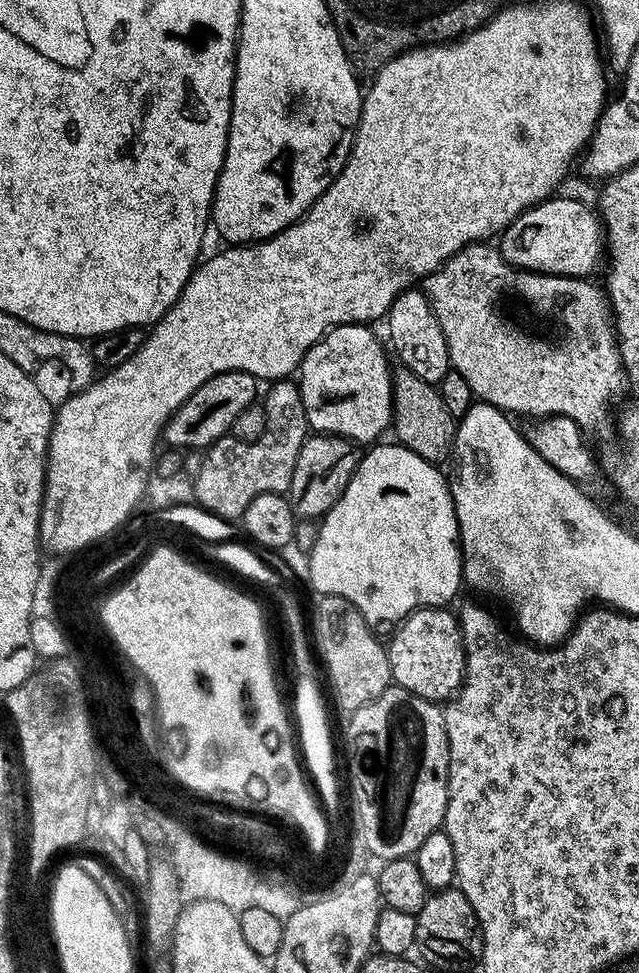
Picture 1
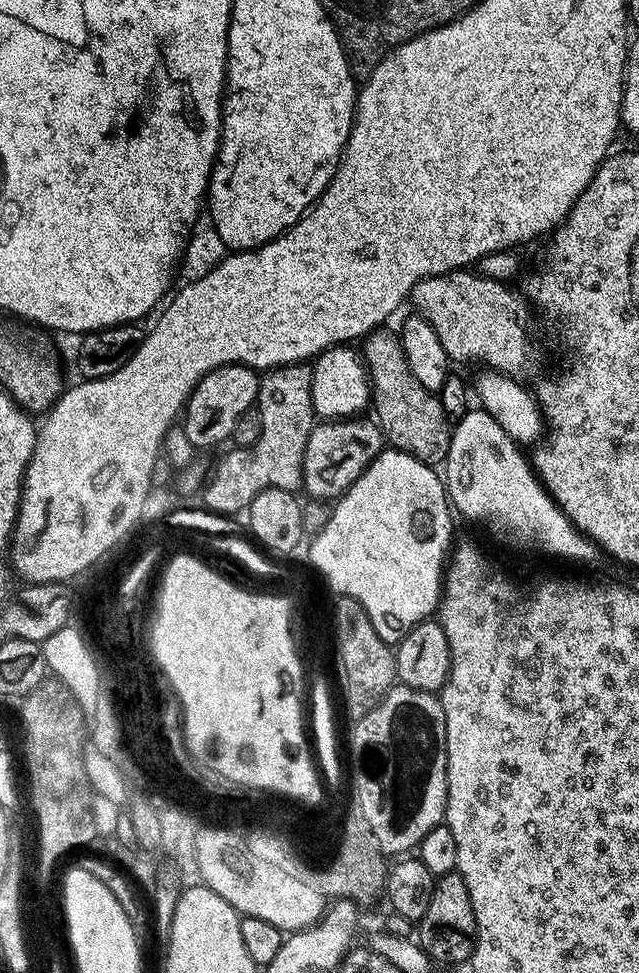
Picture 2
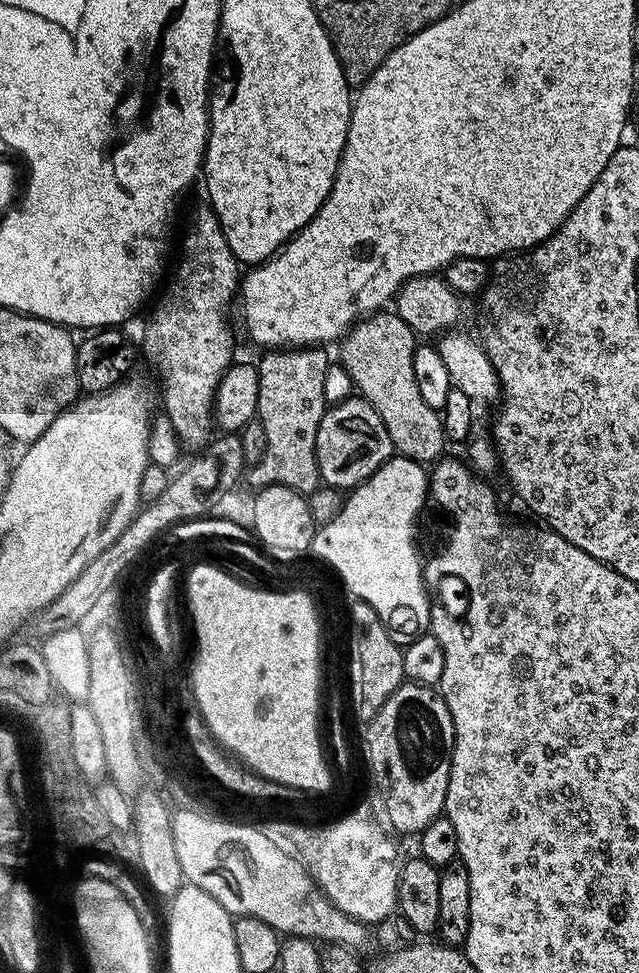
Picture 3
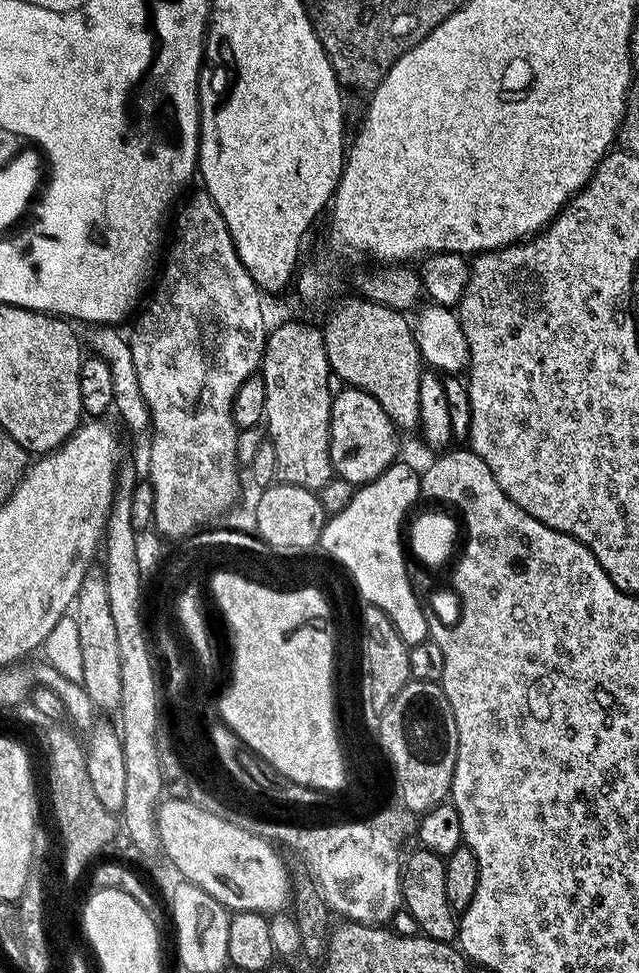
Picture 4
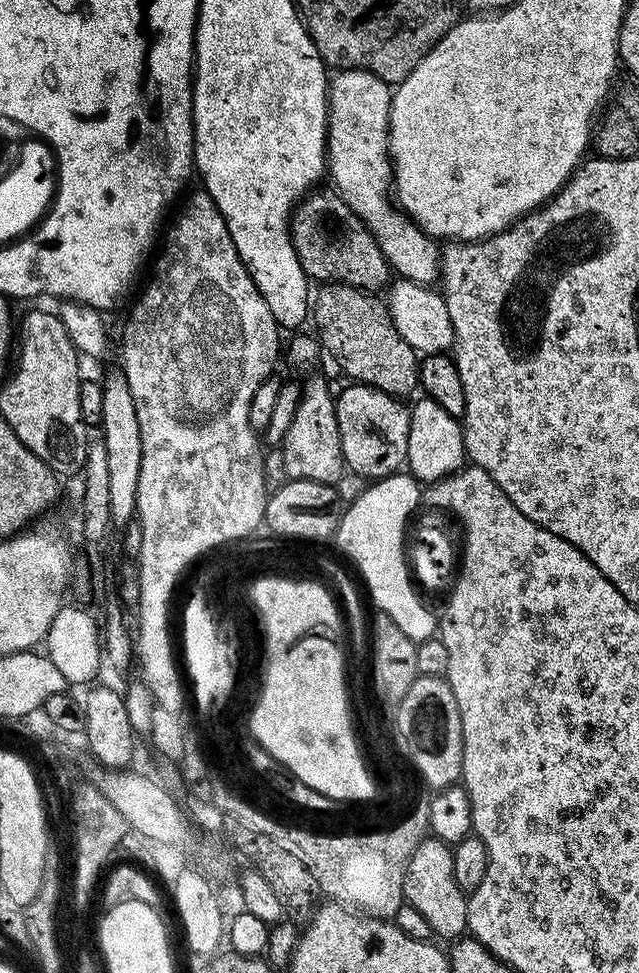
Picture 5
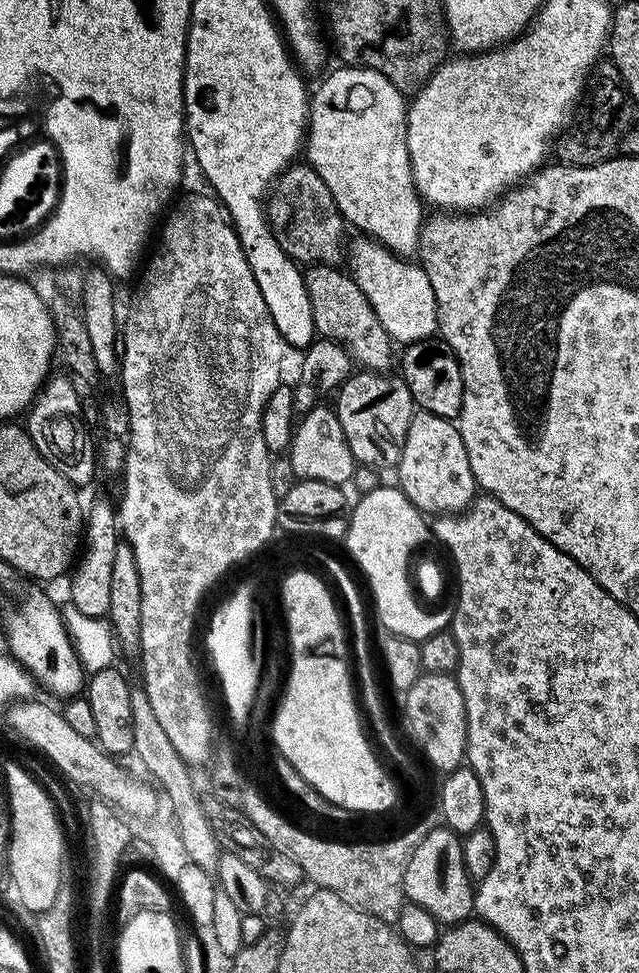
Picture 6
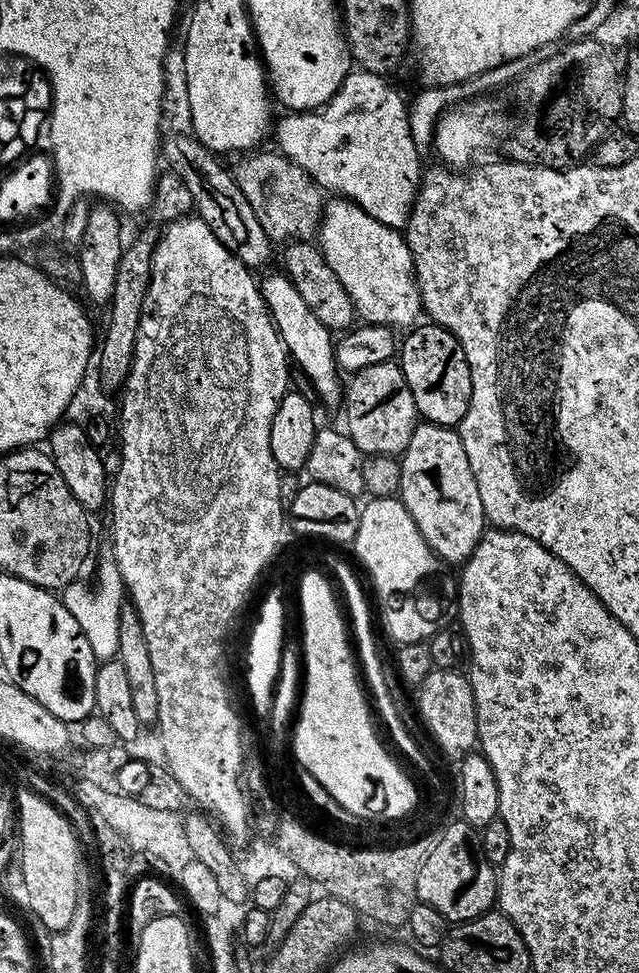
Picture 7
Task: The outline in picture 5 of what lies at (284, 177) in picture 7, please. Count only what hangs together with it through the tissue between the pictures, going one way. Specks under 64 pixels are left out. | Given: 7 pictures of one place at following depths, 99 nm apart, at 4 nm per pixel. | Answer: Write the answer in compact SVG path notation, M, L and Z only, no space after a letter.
M313 190L307 193L292 210L292 245L302 262L302 270L313 281L349 284L365 290L380 290L376 289L380 287L383 289L389 283L390 269L388 259L382 254L378 242L372 237L367 226L352 213L348 203L340 195L332 190L320 191Z

